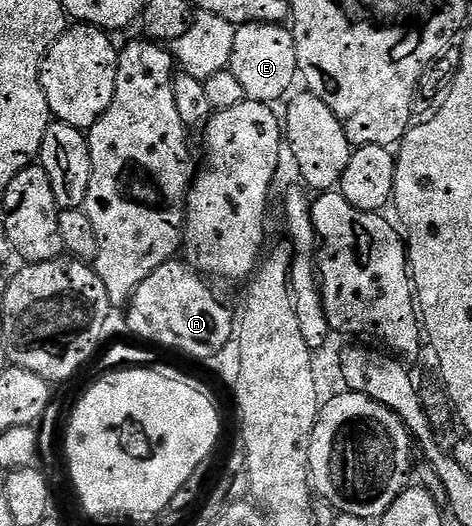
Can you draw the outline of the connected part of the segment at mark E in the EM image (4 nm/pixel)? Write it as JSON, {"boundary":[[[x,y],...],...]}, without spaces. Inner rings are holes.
{"boundary":[[[276,22],[241,23],[236,29],[230,71],[236,80],[240,80],[249,101],[274,104],[277,98],[285,99],[291,93],[290,85],[294,78],[296,82],[299,77],[293,33],[285,25]]]}

